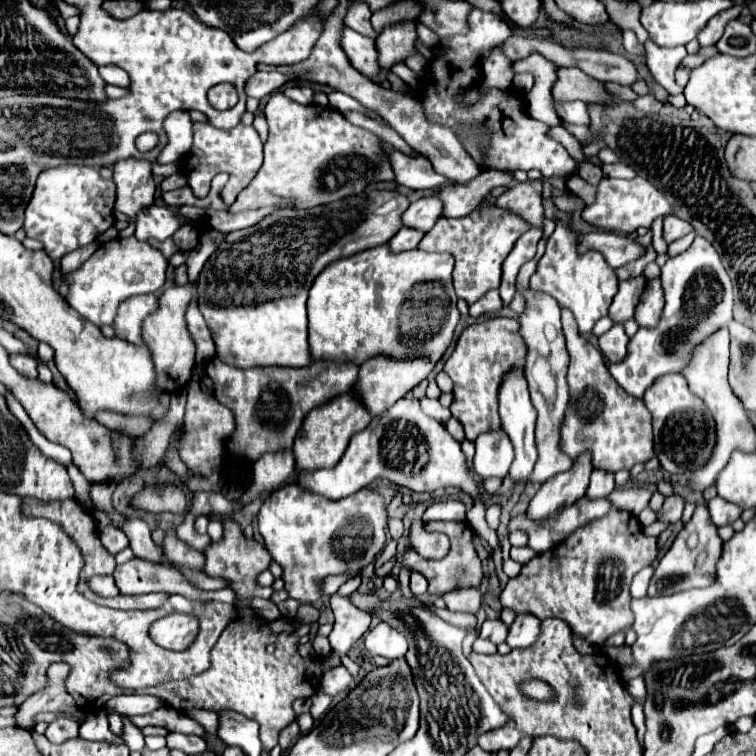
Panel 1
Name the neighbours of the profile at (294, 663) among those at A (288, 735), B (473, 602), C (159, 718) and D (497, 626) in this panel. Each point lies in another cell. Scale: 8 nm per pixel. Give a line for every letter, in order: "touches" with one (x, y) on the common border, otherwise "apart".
A: touches (281, 729)
B: apart
C: touches (175, 708)
D: apart

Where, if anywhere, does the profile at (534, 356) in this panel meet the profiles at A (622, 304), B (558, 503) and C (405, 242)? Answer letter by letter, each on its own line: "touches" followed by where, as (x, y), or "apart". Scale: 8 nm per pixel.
A: apart
B: touches (558, 473)
C: apart

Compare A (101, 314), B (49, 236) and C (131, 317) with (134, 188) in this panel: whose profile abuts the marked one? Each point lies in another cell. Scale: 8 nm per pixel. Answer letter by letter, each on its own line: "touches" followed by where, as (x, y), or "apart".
A: touches (126, 237)
B: touches (116, 193)
C: apart

